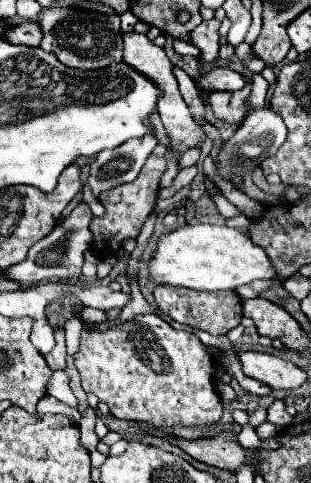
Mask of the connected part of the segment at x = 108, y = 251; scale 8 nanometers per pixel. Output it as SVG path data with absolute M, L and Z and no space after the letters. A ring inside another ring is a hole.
M149 155L147 163L143 165L139 177L133 183L127 185L119 185L109 193L103 193L99 197L99 201L105 205L105 215L103 217L93 217L91 221L91 231L93 231L93 251L99 257L109 257L115 255L121 249L121 243L129 237L137 237L141 231L141 225L145 223L147 215L153 211L155 201L157 201L157 193L159 193L159 179L163 175L163 171L167 169L167 161L165 157L155 157Z

